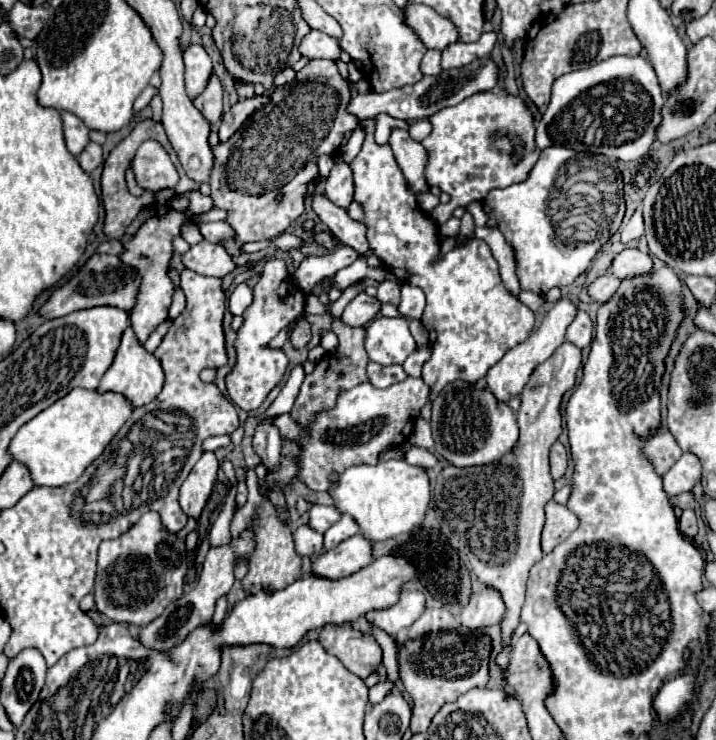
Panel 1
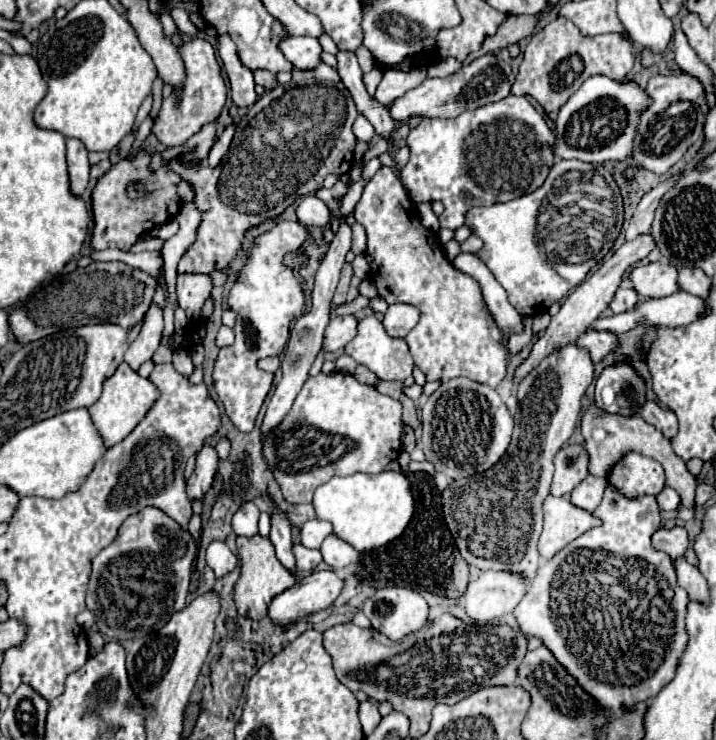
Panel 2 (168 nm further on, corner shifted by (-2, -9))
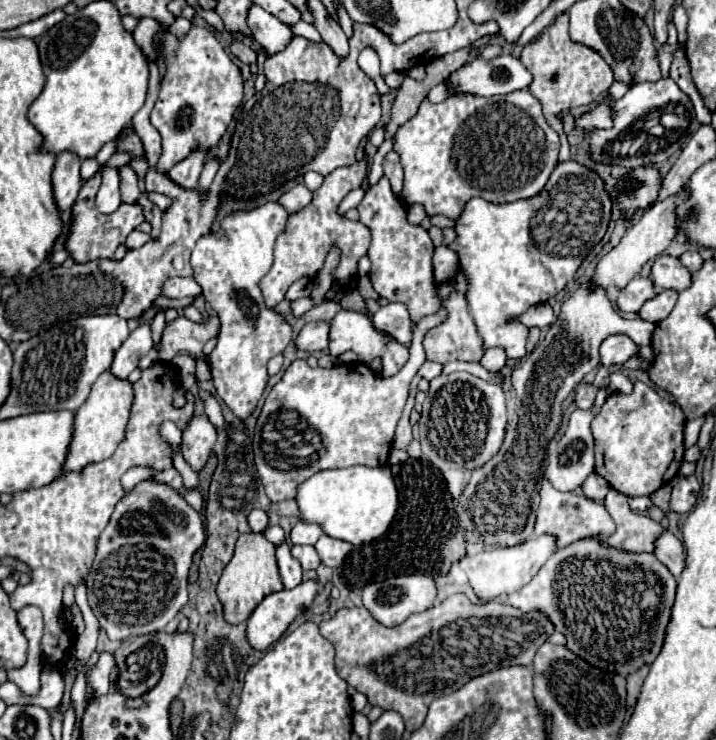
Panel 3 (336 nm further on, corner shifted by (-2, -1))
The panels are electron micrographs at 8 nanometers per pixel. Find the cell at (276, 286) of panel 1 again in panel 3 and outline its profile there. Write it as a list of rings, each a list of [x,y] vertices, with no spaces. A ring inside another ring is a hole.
[[[267,203],[251,211],[237,211],[227,215],[221,223],[221,231],[201,237],[191,253],[193,277],[201,285],[205,299],[217,311],[221,319],[221,331],[217,335],[217,347],[207,357],[213,385],[219,387],[221,401],[239,417],[253,415],[265,385],[267,385],[267,361],[293,341],[293,329],[285,315],[267,307],[259,281],[267,275],[273,263],[273,245],[277,235],[285,231],[289,213],[279,203]]]

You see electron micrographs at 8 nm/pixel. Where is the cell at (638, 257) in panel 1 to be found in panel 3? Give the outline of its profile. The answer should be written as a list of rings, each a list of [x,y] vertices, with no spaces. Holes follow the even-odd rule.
[[[659,255],[653,261],[649,277],[653,279],[653,285],[657,287],[657,291],[663,291],[663,289],[683,291],[691,285],[691,273],[679,263],[677,257],[669,257],[669,255]]]

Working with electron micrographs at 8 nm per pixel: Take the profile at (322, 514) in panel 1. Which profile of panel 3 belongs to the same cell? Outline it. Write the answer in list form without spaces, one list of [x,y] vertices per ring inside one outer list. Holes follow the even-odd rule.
[[[299,521],[295,527],[293,527],[293,533],[291,533],[291,541],[293,543],[299,543],[299,545],[315,545],[317,539],[323,535],[321,527],[317,527],[317,523],[305,523],[305,521]]]

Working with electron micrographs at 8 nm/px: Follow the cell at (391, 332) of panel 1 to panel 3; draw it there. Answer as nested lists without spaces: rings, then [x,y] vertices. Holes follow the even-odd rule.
[[[339,311],[335,315],[335,319],[331,321],[331,333],[329,333],[329,337],[331,337],[329,353],[333,357],[339,357],[341,353],[345,353],[345,351],[351,349],[351,351],[355,351],[359,355],[359,361],[365,363],[365,365],[371,365],[373,359],[381,359],[383,375],[385,377],[395,375],[407,363],[407,359],[409,359],[409,347],[407,345],[403,345],[403,343],[395,341],[393,337],[377,331],[373,327],[371,317],[365,315],[365,313],[359,313],[359,311]]]

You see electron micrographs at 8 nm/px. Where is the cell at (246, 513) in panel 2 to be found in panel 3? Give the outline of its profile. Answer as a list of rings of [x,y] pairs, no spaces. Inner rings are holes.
[[[253,509],[249,513],[249,519],[247,521],[249,521],[249,527],[251,527],[253,533],[261,533],[267,527],[267,513],[261,511],[261,509]]]

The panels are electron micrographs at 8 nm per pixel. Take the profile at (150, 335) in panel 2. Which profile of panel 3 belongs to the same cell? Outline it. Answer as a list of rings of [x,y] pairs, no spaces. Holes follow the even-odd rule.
[[[141,323],[135,331],[131,331],[127,341],[115,351],[115,359],[113,359],[113,365],[109,371],[121,379],[127,379],[129,373],[137,367],[139,359],[143,355],[147,355],[151,349],[153,349],[151,325]]]

